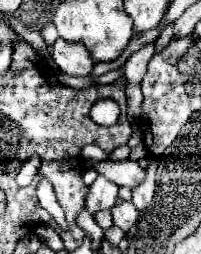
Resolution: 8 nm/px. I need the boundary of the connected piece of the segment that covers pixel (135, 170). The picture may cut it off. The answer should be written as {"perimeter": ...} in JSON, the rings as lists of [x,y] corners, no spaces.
{"perimeter":[[[104,160],[98,162],[98,166],[94,168],[106,178],[112,178],[112,182],[116,182],[118,186],[128,186],[128,188],[138,186],[146,178],[146,170],[134,160],[122,160],[122,162]]]}

